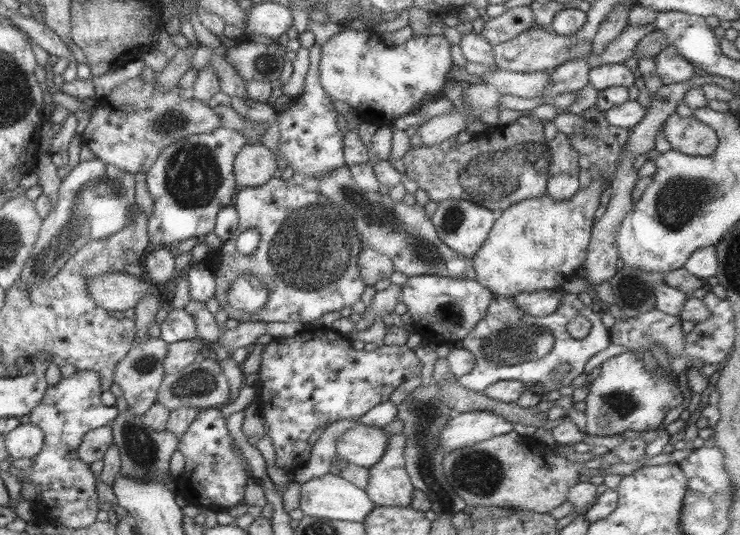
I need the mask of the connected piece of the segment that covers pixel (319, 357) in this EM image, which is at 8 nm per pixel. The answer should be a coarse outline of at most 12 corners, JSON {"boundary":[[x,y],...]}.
{"boundary":[[326,327],[273,339],[255,388],[274,465],[420,376],[405,345]]}

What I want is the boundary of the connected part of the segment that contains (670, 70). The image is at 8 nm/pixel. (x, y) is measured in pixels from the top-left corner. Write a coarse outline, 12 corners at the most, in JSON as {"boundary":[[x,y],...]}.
{"boundary":[[668,44],[654,59],[664,85],[685,82],[694,64]]}

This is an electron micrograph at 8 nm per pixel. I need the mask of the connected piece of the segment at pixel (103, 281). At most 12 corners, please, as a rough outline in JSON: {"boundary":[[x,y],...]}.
{"boundary":[[115,272],[87,281],[87,296],[108,312],[135,307],[147,279]]}

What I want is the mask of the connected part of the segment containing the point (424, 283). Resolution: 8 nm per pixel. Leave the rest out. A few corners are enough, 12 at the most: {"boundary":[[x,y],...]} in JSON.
{"boundary":[[409,276],[400,301],[425,344],[460,341],[494,295],[476,280]]}

